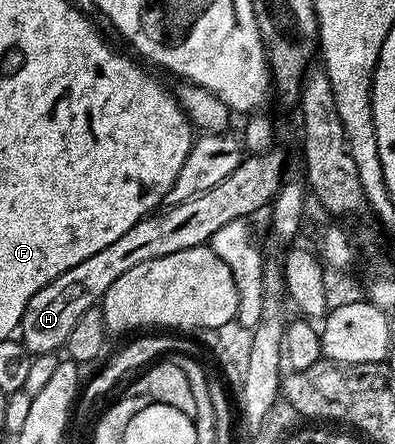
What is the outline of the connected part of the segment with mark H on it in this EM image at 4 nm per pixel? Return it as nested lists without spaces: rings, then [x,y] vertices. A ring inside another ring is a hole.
[[[273,148],[266,154],[245,157],[232,175],[222,180],[222,184],[210,188],[210,192],[202,192],[194,196],[194,200],[186,200],[177,206],[168,206],[164,215],[160,212],[149,214],[134,224],[126,236],[118,236],[118,240],[106,244],[102,252],[94,252],[94,256],[82,260],[82,264],[74,264],[74,268],[62,272],[62,276],[46,284],[46,288],[38,291],[30,304],[26,304],[18,331],[19,341],[33,356],[57,353],[67,347],[70,332],[86,308],[100,306],[110,284],[114,284],[118,276],[130,272],[130,268],[138,268],[138,264],[146,264],[146,260],[158,260],[158,256],[170,256],[170,252],[186,252],[186,248],[211,243],[218,228],[239,218],[251,219],[251,214],[258,213],[263,206],[265,209],[276,197],[285,177],[284,158],[278,150]]]

